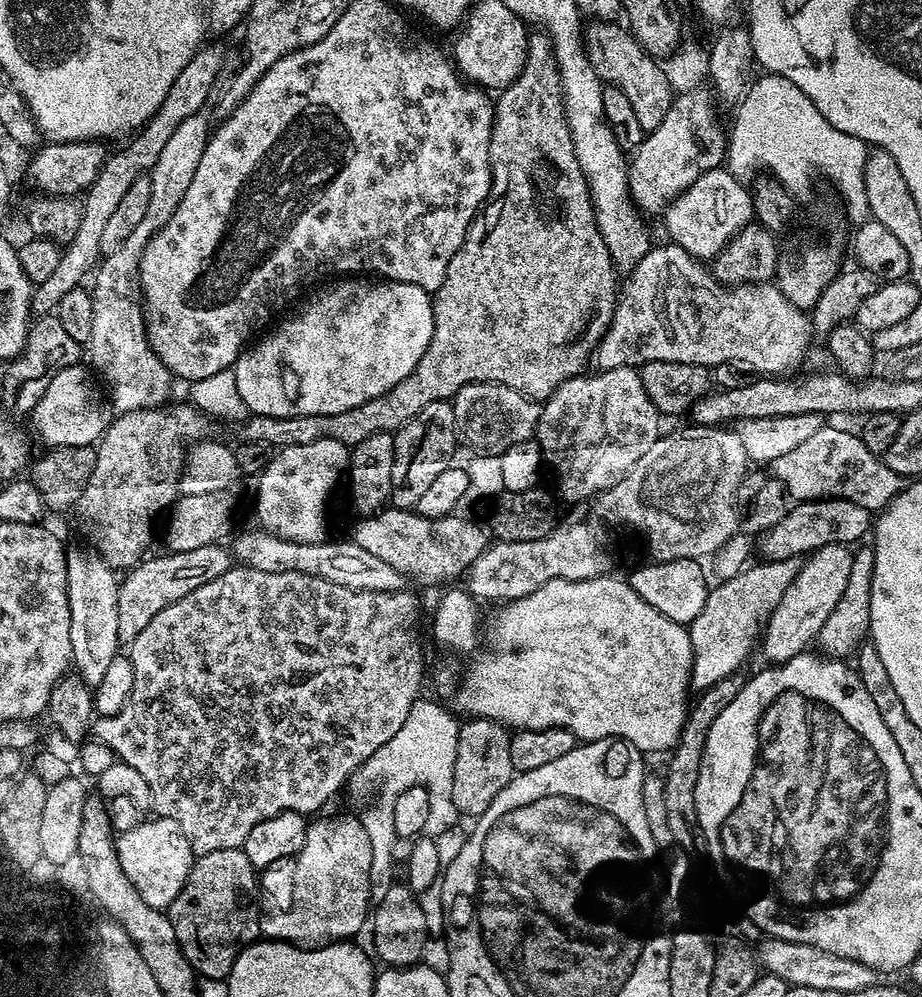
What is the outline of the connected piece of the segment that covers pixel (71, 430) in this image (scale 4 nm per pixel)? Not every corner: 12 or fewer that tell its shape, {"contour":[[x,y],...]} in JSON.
{"contour":[[72,364],[32,414],[45,447],[90,446],[108,417],[89,374]]}

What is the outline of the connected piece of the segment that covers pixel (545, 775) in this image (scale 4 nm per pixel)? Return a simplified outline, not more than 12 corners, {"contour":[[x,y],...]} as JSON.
{"contour":[[623,738],[580,742],[534,766],[514,798],[568,796],[656,846],[636,804],[640,749]]}

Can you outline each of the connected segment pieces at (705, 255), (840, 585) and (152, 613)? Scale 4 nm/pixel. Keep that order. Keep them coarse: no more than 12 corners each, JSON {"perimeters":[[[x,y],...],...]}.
{"perimeters":[[[723,167],[698,179],[663,209],[678,247],[711,261],[732,241],[724,208],[736,225],[754,204],[724,204],[745,185]],[[847,545],[802,563],[766,621],[778,665],[819,637],[853,569]],[[207,544],[140,560],[120,580],[118,634],[131,642],[233,567]]]}

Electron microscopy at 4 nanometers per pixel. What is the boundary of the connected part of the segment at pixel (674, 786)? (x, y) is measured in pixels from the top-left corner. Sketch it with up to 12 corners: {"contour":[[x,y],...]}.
{"contour":[[733,674],[691,701],[664,780],[666,824],[690,848],[706,734],[739,694]]}

